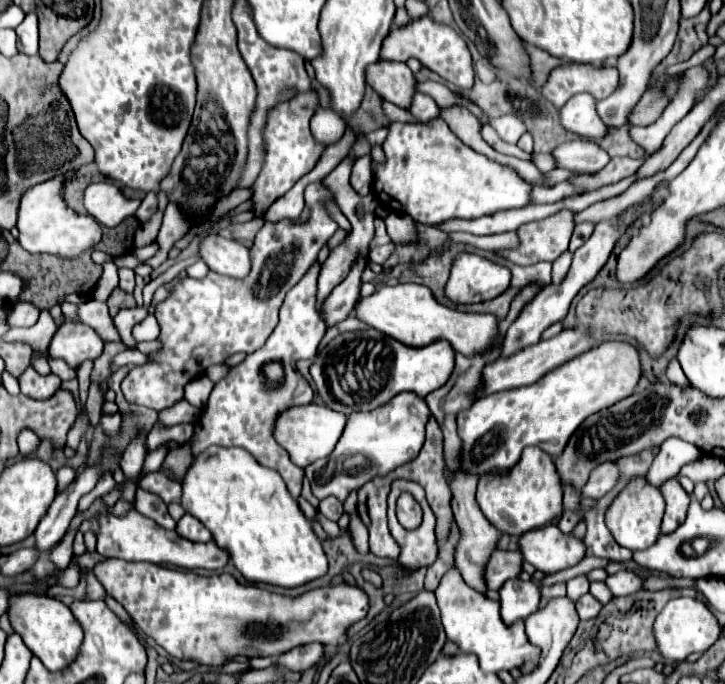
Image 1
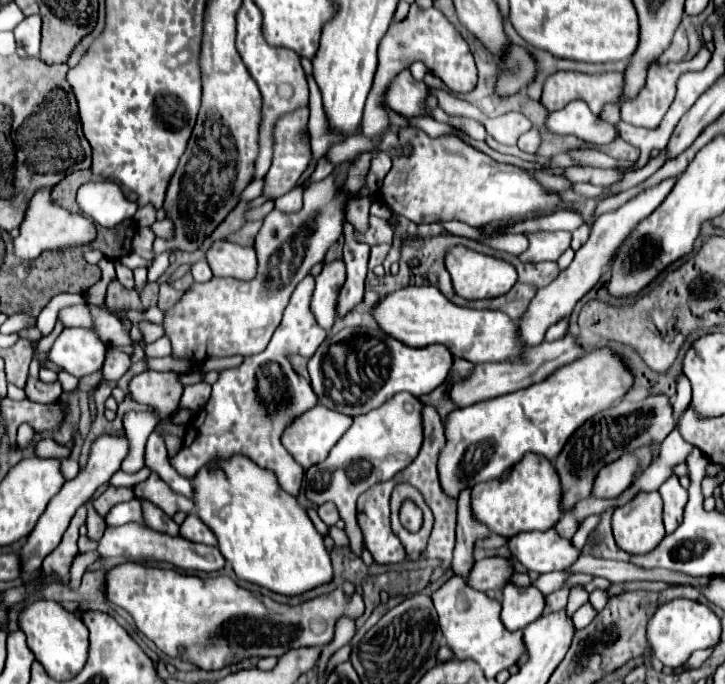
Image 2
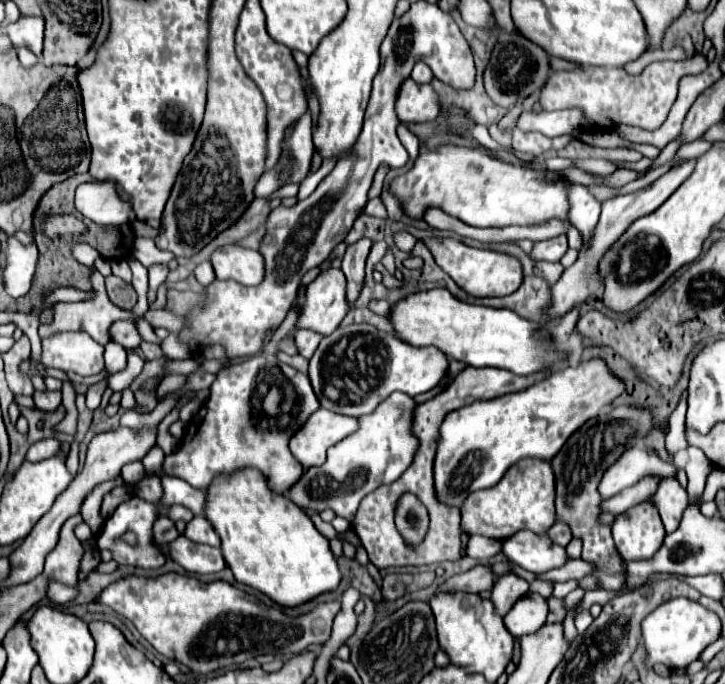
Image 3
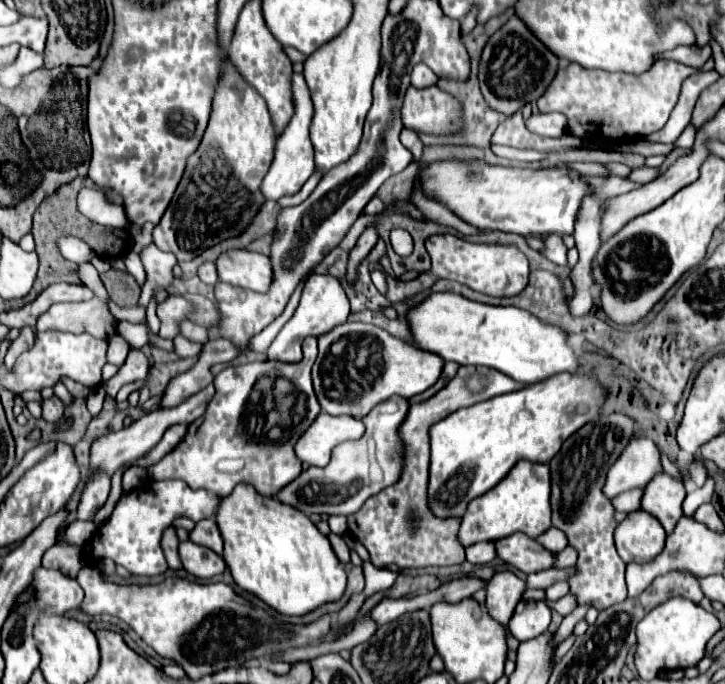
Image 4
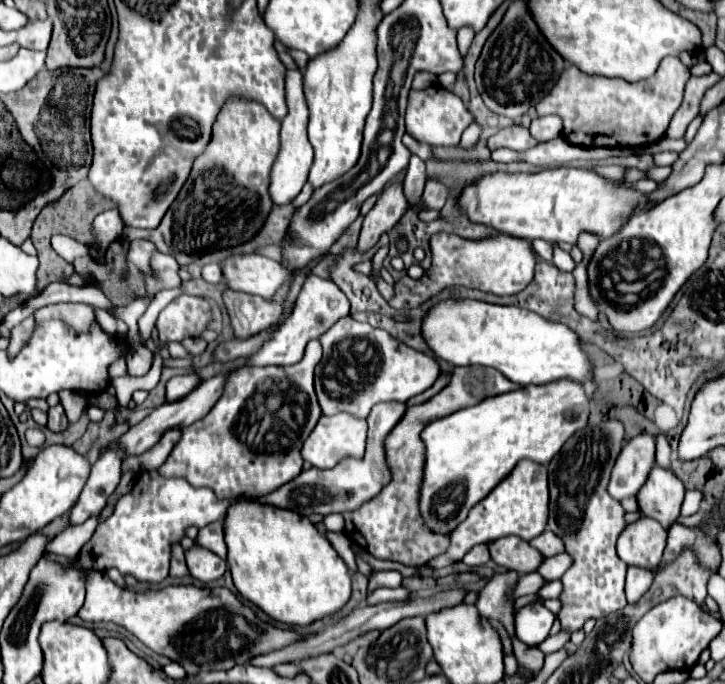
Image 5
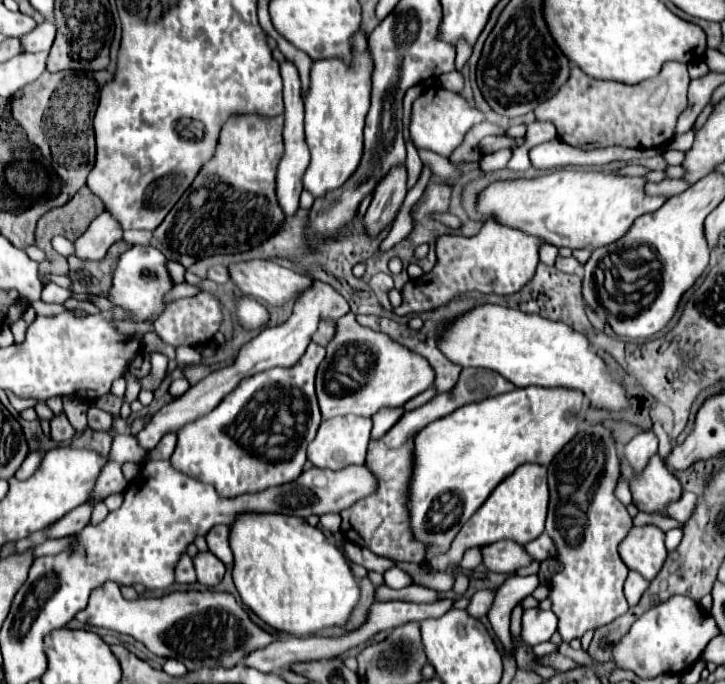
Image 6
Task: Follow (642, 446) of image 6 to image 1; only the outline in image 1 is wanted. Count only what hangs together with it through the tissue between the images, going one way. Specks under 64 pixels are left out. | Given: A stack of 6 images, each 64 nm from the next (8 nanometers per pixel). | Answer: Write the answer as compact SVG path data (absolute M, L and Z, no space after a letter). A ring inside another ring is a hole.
M604 462L592 470L592 476L588 478L588 484L580 488L582 498L600 498L606 492L614 488L614 482L618 480L618 468L614 462Z

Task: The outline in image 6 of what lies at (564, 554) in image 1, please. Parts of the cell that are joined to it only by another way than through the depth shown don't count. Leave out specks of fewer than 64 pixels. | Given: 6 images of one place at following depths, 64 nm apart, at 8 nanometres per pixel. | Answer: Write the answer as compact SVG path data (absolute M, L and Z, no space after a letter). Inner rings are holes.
M498 540L482 548L484 566L492 572L514 574L518 568L524 568L534 562L528 552L524 552L522 544L514 544L512 540Z

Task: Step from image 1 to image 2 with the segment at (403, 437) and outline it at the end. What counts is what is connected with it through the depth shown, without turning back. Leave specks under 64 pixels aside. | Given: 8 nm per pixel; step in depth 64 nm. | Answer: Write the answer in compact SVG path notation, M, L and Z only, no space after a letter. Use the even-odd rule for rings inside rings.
M408 392L392 396L380 408L352 418L352 428L348 428L342 440L330 450L330 456L310 468L310 486L306 486L306 496L316 506L328 500L338 506L340 518L346 522L344 532L348 534L350 548L358 557L362 552L363 536L356 524L356 500L372 484L390 480L418 456L422 446L422 408L422 402Z

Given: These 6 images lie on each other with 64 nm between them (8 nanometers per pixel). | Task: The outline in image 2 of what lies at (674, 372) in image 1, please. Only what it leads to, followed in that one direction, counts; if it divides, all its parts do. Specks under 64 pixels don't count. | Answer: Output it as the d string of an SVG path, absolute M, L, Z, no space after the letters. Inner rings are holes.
M684 374L676 378L676 396L673 403L674 420L678 420L687 408L692 396L691 384Z

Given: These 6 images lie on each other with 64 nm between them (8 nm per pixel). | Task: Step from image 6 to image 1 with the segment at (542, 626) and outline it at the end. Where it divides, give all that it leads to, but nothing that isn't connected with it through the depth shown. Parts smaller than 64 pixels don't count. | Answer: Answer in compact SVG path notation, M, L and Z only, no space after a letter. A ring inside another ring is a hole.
M512 578L500 588L500 606L502 606L502 620L512 624L516 620L526 620L532 612L540 606L540 590L534 580L520 580Z

